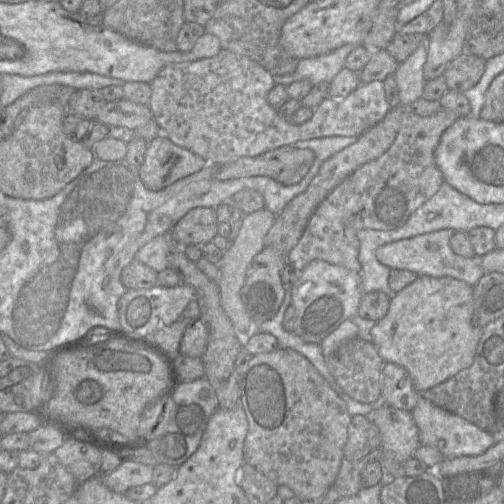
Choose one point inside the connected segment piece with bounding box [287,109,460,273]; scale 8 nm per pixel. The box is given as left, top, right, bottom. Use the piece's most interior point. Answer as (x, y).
(382, 194)

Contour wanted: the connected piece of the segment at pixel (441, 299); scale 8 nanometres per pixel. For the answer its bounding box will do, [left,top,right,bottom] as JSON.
[371,276,483,393]

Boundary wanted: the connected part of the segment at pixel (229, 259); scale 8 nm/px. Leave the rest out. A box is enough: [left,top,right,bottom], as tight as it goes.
[217,208,276,337]

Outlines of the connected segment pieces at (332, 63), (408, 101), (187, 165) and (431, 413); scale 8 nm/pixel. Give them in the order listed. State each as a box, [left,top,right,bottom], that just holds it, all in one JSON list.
[[273,44,354,86],[394,42,427,107],[139,133,207,191],[411,394,499,458]]

